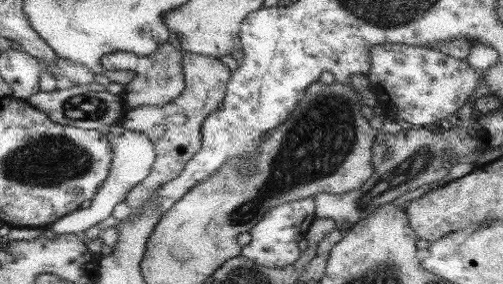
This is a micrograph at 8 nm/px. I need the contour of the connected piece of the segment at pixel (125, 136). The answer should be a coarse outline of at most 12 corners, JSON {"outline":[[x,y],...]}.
{"outline":[[113,123],[104,129],[112,161],[89,208],[47,229],[84,233],[110,216],[155,160],[144,134]]}

